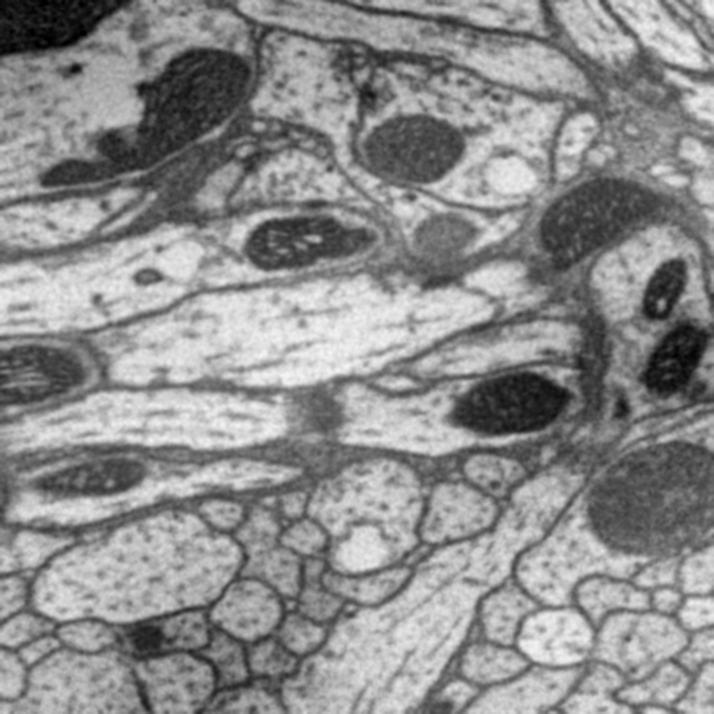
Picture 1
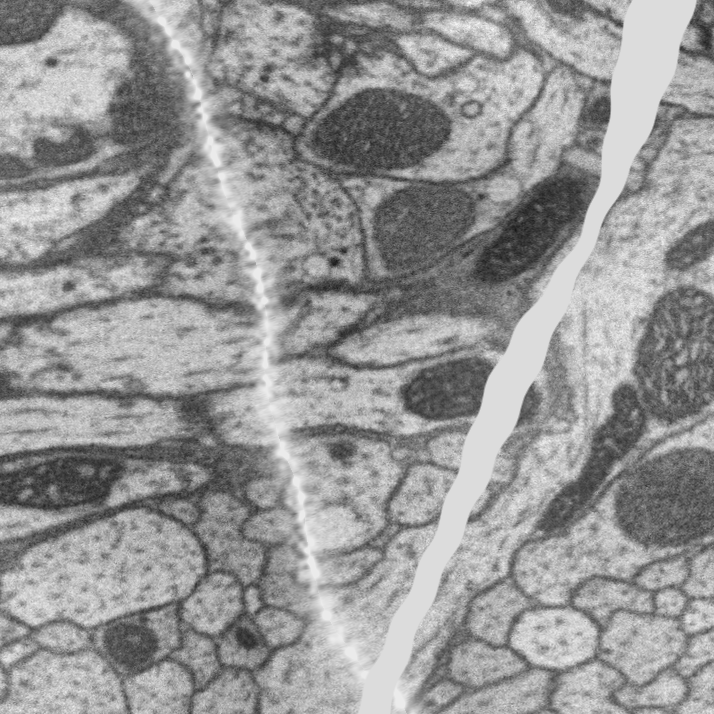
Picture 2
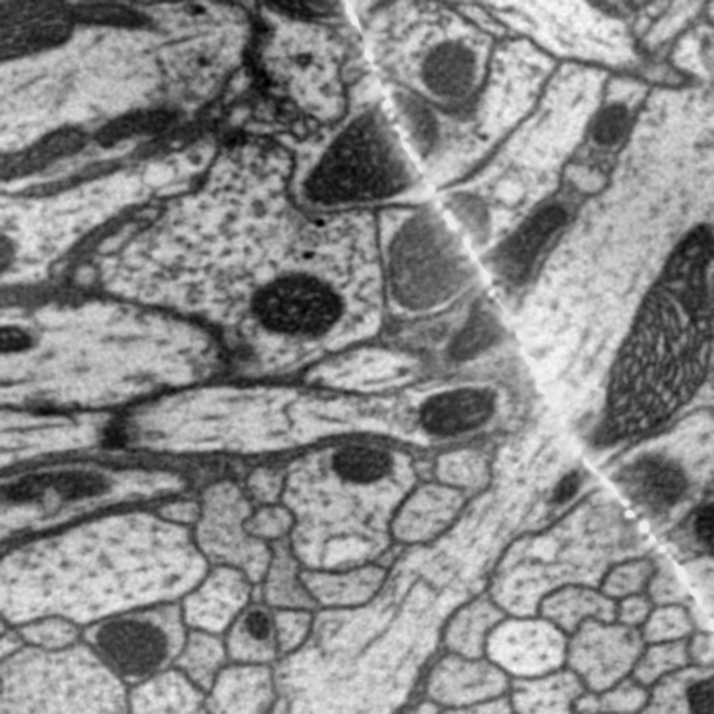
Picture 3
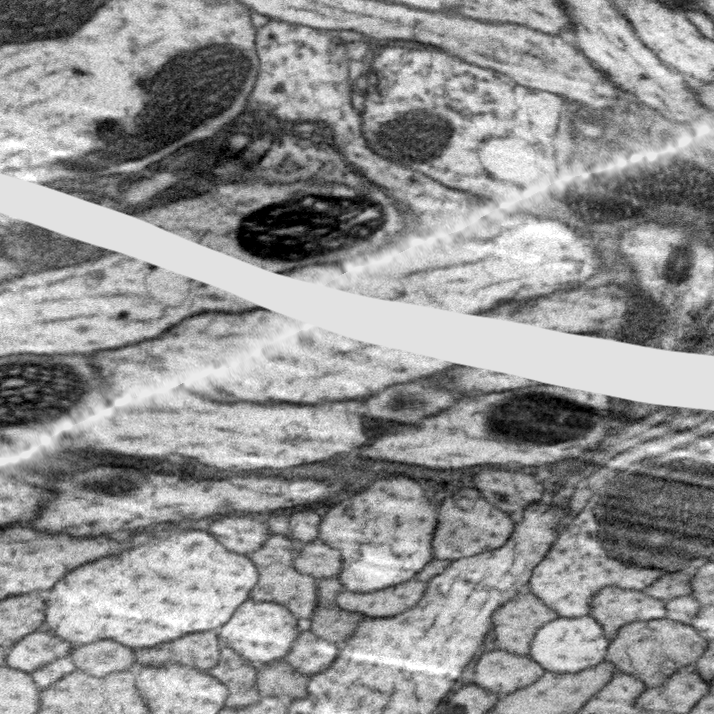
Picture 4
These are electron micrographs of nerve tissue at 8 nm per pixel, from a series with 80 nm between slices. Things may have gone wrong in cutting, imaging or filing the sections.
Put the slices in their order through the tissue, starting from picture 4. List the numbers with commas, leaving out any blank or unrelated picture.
4, 1, 2, 3

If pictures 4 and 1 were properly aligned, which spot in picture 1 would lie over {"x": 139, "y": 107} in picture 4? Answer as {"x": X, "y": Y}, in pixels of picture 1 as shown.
{"x": 145, "y": 117}

